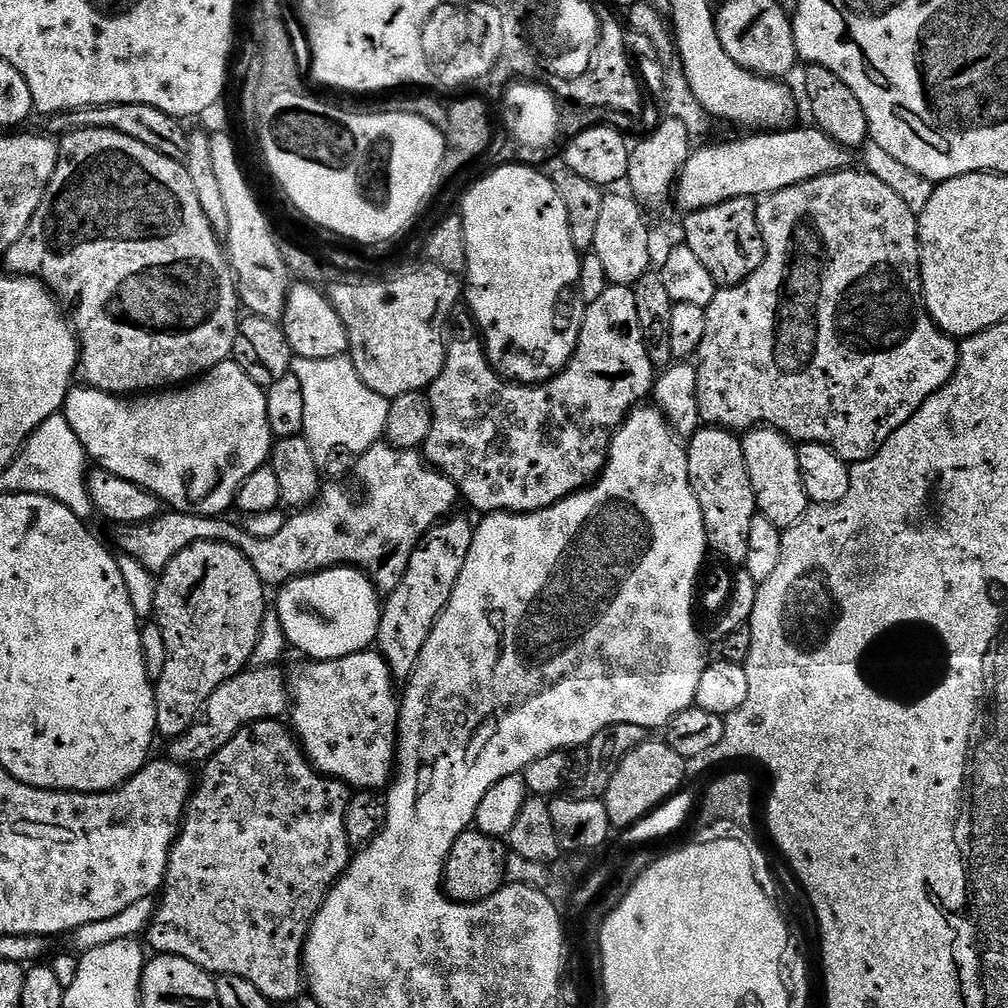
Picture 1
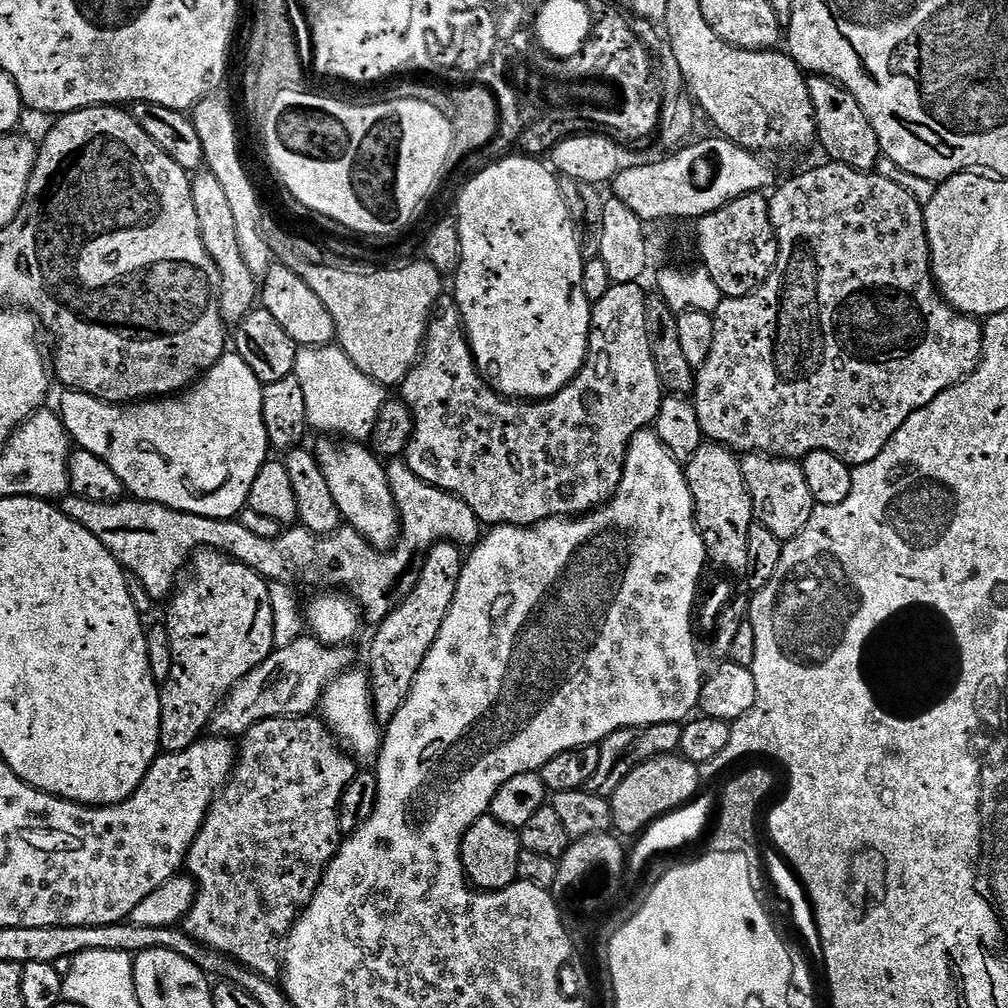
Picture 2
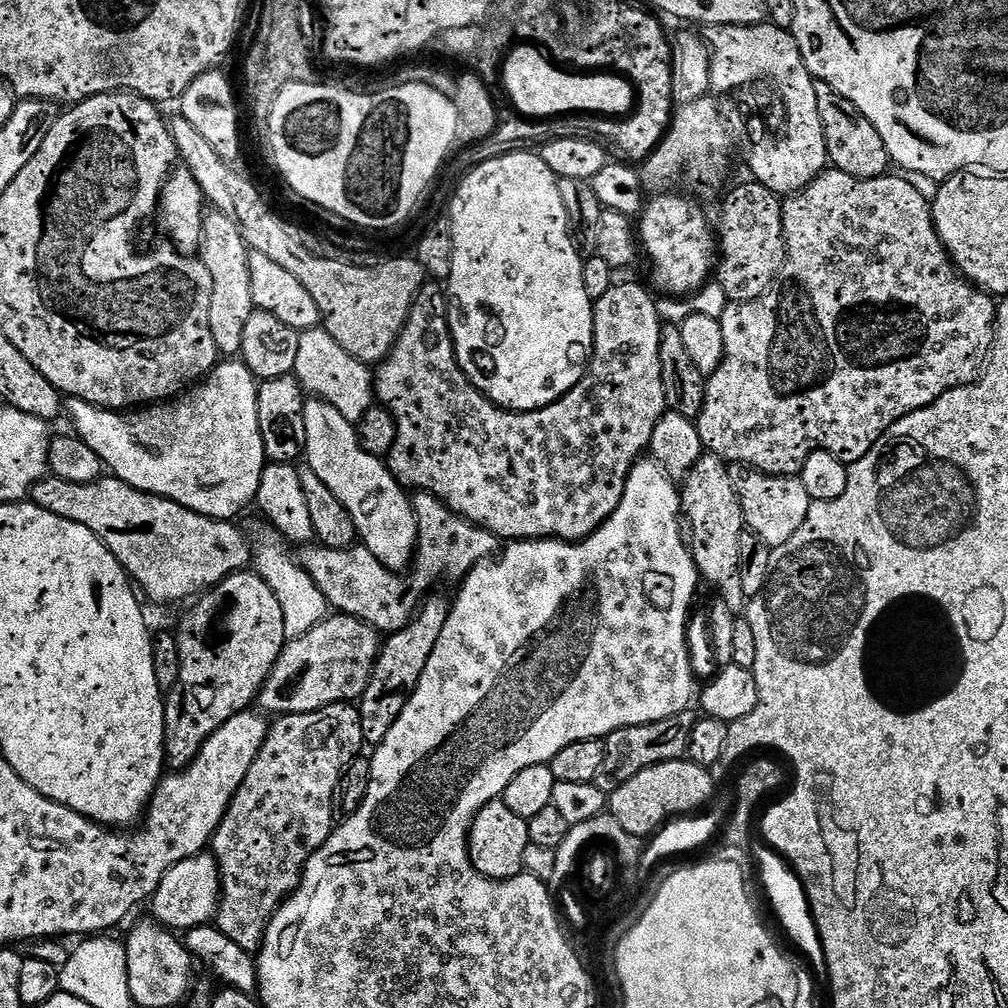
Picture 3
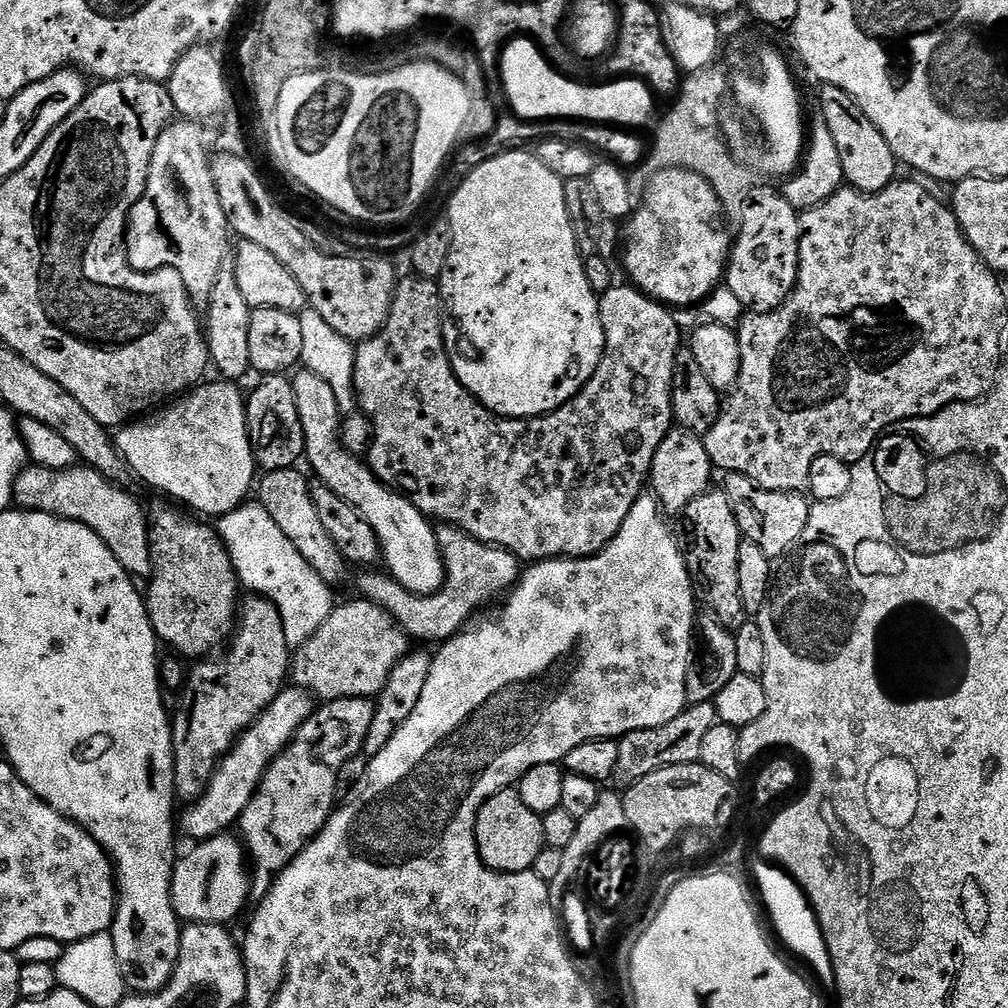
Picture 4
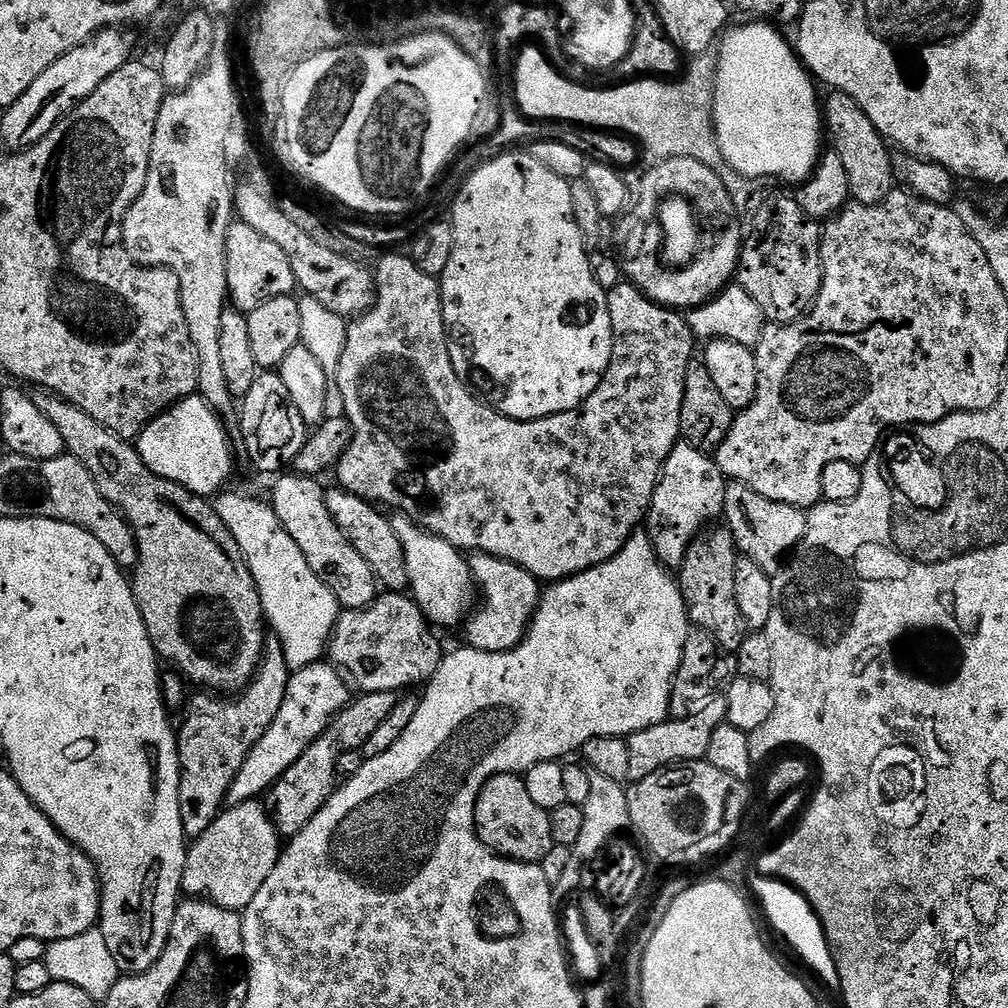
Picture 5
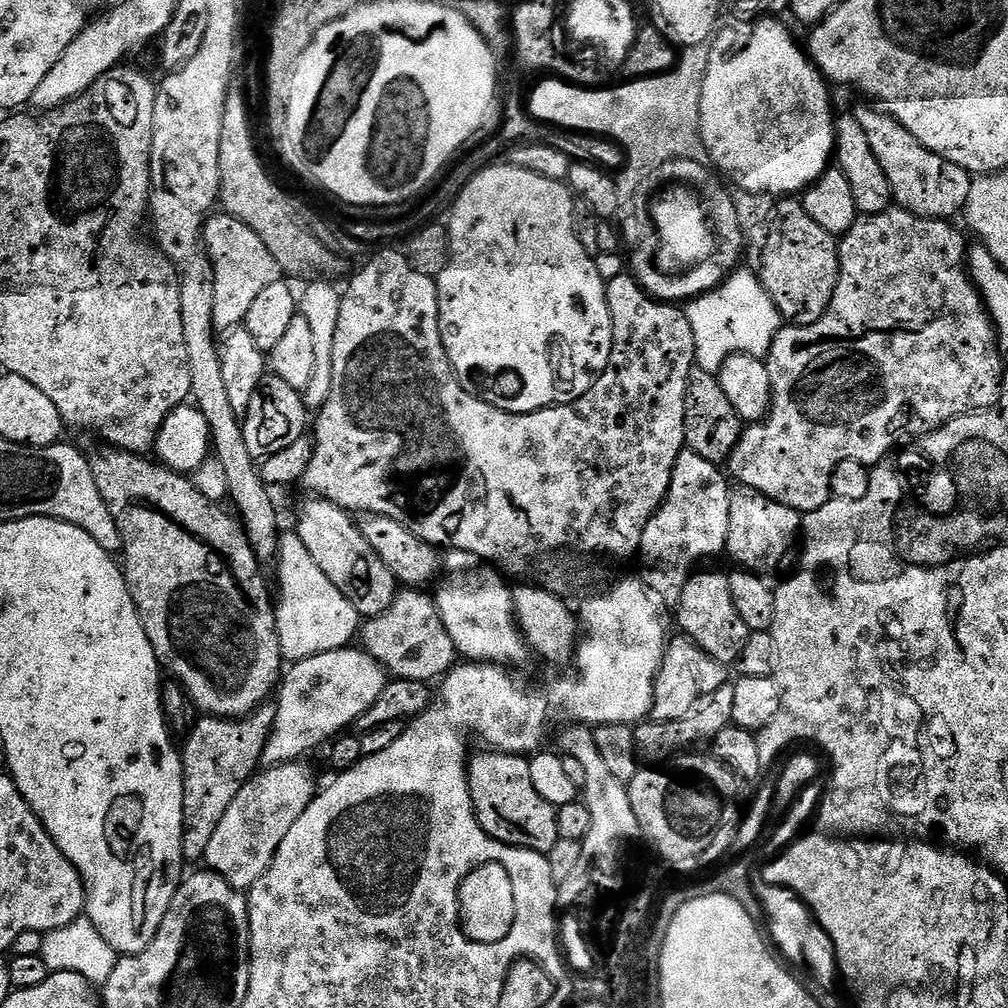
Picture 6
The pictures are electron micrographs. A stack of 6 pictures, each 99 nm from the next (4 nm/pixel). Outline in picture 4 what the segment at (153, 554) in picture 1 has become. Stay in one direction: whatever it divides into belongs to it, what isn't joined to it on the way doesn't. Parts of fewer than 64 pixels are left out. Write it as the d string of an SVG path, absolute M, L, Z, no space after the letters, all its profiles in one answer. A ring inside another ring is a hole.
M26 466L18 474L12 491L12 502L25 512L41 512L85 524L118 558L118 562L133 577L151 577L152 555L148 537L149 513L119 483L105 478L87 466L73 466L66 470L50 470ZM437 527L436 537L444 559L444 585L434 594L415 596L383 571L361 571L364 573L356 580L356 588L360 591L357 593L363 599L374 602L374 606L382 606L382 610L389 612L398 622L400 629L413 641L451 640L456 633L465 631L466 625L473 619L471 616L479 608L486 607L491 600L499 601L506 590L515 588L522 571L522 561L509 548L483 544L482 541L468 536L461 528Z

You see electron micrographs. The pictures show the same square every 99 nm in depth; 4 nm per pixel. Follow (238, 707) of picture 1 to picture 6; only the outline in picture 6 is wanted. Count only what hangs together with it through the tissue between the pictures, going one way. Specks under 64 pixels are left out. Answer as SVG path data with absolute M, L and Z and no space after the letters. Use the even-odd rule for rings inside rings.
M405 587L397 591L394 602L387 610L365 619L358 640L363 651L369 652L385 673L397 680L439 681L452 671L458 660L456 647L454 642L450 642L450 634L446 634L435 599L427 591L415 588Z

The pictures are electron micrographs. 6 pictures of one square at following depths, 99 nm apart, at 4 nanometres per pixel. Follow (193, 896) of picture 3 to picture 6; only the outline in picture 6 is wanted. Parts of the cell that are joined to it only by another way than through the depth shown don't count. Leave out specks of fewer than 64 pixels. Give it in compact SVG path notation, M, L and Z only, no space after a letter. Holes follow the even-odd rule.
M295 760L289 764L273 764L257 771L248 784L242 786L242 790L238 790L238 798L230 802L222 822L218 822L218 830L214 830L214 838L206 850L203 863L226 882L230 882L230 886L241 890L251 888L254 882L258 882L258 878L262 878L262 874L266 874L278 846L282 846L282 838L286 838L294 822L302 818L306 806L310 806L317 791L316 776L308 762Z

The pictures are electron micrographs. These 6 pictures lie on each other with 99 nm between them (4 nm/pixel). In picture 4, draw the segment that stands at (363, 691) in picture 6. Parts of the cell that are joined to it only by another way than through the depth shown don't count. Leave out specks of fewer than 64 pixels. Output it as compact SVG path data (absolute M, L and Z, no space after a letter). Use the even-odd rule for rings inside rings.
M285 687L284 691L266 706L266 710L249 728L243 732L236 744L225 754L216 767L216 773L210 778L206 790L195 802L189 803L184 817L179 817L178 824L192 842L209 840L212 836L227 833L228 828L237 823L246 810L250 798L258 790L266 770L282 754L282 750L292 741L292 736L312 717L314 697L305 688ZM313 703L313 704L312 704ZM184 827L184 828L183 828Z

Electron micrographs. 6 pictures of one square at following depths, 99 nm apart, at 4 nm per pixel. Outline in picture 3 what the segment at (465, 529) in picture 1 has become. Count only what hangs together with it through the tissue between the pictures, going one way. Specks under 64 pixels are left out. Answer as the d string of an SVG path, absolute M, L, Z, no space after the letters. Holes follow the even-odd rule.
M429 595L407 626L391 633L383 641L380 656L370 674L370 682L358 701L365 745L378 745L386 738L386 734L390 734L402 710L406 710L406 702L410 702L422 678L422 670L426 670L426 662L430 662L430 654L434 654L438 638L442 638L442 626L446 626L450 600L449 597L436 595Z

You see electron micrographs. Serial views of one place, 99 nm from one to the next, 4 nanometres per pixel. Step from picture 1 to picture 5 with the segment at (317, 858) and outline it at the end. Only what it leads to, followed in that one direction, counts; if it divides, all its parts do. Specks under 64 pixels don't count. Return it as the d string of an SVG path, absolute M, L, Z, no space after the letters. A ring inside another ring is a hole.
M366 692L357 695L338 715L328 724L328 728L318 739L308 747L306 754L280 776L277 784L272 785L266 800L270 805L270 815L276 824L276 831L281 837L291 838L303 830L322 810L332 793L338 787L336 763L342 754L363 749L365 742L378 730L378 726L386 719L386 714L396 705L398 699L394 692ZM269 800L269 801L268 801ZM272 803L272 804L271 804Z

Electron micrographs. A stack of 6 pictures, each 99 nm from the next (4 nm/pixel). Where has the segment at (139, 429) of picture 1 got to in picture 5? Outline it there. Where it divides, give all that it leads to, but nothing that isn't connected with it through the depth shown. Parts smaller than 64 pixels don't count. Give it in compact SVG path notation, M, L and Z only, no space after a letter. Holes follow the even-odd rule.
M193 394L167 408L161 416L152 417L135 445L142 462L146 462L154 474L178 482L199 496L212 498L232 476L232 448L228 445L227 431L215 410L199 394Z

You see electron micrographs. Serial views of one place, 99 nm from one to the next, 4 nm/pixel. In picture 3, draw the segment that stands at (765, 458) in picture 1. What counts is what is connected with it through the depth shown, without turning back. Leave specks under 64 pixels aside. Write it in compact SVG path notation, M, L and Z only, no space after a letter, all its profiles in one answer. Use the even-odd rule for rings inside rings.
M729 464L728 469L734 490L738 490L747 531L758 534L762 542L777 548L790 542L790 538L802 530L802 522L806 522L813 501L810 494L806 494L806 486L802 486L799 476L771 476L749 464Z

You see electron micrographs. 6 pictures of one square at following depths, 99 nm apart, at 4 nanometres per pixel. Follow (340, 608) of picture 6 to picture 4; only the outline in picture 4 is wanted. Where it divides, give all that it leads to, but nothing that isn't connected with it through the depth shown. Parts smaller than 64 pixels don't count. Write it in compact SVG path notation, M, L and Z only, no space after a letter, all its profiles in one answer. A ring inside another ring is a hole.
M245 502L219 517L218 531L228 548L237 580L249 593L271 600L278 614L282 614L282 630L286 630L289 649L298 649L314 638L318 626L332 613L333 589L314 574L314 566L298 554L294 542L282 534L269 512L259 502Z

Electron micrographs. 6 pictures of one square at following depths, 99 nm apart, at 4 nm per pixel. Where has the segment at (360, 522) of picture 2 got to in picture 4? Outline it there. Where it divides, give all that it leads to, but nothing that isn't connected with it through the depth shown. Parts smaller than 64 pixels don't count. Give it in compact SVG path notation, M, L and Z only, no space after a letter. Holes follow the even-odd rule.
M300 370L291 377L291 382L298 418L302 422L304 456L309 466L316 471L315 479L330 486L338 498L350 502L350 506L354 506L358 514L370 522L380 543L380 555L387 575L415 596L434 594L444 585L444 559L438 546L436 528L430 523L429 517L420 513L402 493L381 482L361 457L344 449L340 441L342 413L338 398L334 398L334 390L330 390L323 378L318 378L318 374L313 372Z

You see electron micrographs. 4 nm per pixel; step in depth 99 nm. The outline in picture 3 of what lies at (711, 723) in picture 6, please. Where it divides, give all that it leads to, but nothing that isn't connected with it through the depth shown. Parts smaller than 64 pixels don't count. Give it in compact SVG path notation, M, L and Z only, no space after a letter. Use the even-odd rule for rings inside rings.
M695 711L679 712L670 718L662 718L662 722L650 722L642 726L626 726L622 730L614 730L604 740L606 758L602 761L602 770L598 773L596 785L598 790L610 794L618 790L625 782L630 782L634 774L646 770L650 766L658 766L662 762L683 760L687 757L690 736L698 719Z

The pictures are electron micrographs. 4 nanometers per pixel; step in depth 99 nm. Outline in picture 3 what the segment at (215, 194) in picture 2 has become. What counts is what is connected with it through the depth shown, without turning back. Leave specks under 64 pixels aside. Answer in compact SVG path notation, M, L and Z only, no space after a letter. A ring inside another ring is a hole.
M215 210L205 211L204 229L200 239L198 258L210 270L214 290L210 294L210 334L214 337L217 353L224 358L236 358L242 350L242 333L246 331L246 322L252 312L257 311L254 306L254 293L250 287L250 258L248 243L242 238L242 230L226 214Z

